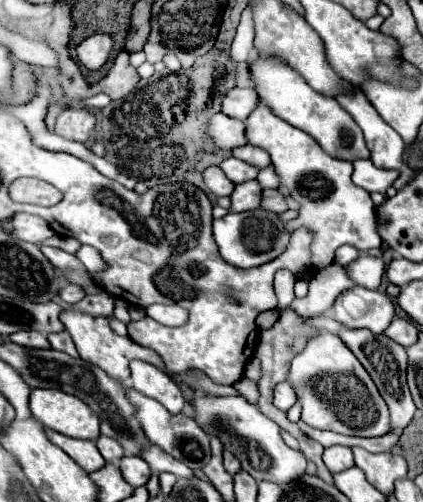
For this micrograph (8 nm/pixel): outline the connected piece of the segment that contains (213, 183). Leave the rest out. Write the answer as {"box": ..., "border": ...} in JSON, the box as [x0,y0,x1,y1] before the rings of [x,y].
{"box":[202,167,234,197],"border":[[[208,167],[202,177],[204,177],[206,193],[210,193],[212,197],[228,197],[230,191],[234,189],[234,185],[226,179],[226,175],[222,175],[220,167]]]}

